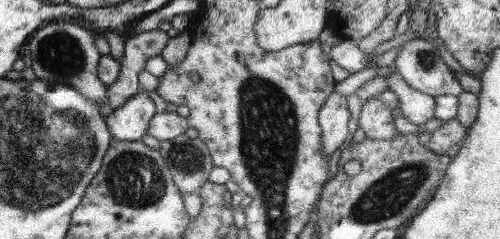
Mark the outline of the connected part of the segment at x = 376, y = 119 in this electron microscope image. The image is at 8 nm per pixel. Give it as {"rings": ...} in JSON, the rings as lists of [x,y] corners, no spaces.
{"rings":[[[376,97],[366,100],[357,117],[359,128],[363,128],[367,138],[373,140],[392,140],[400,134],[395,127],[392,109],[383,105]]]}

